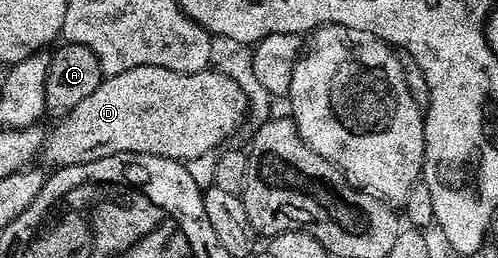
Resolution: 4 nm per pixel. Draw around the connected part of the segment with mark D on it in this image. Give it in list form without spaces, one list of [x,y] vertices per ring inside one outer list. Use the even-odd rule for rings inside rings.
[[[136,66],[117,76],[105,76],[98,90],[65,112],[57,123],[61,124],[45,139],[43,163],[58,169],[123,152],[158,154],[187,162],[215,153],[223,140],[239,130],[250,109],[234,78],[224,70],[212,71],[175,72],[162,66]]]

